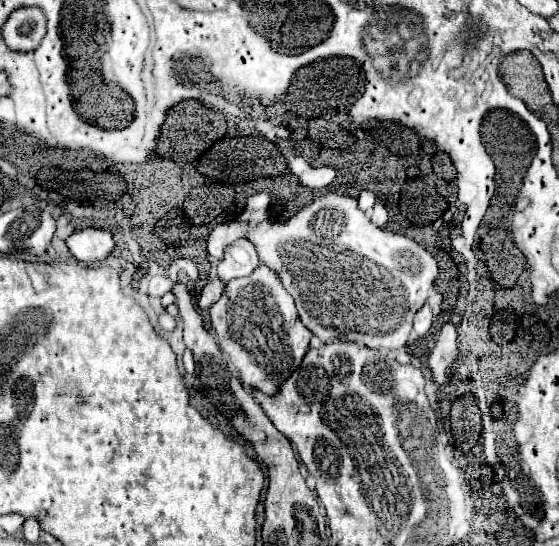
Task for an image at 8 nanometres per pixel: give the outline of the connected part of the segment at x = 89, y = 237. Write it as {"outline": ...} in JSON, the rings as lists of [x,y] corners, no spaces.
{"outline":[[[82,229],[82,231],[74,231],[68,239],[66,245],[70,249],[70,253],[86,263],[86,265],[94,265],[94,263],[102,263],[114,249],[114,241],[110,231],[104,229]]]}

